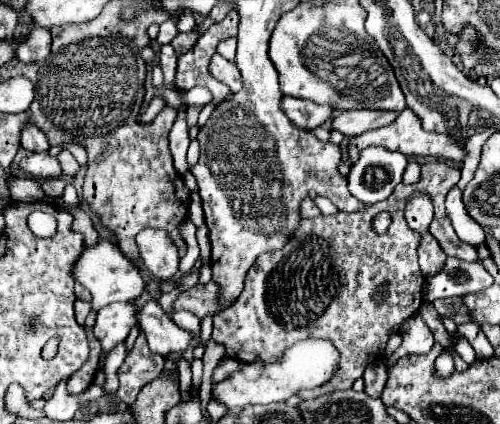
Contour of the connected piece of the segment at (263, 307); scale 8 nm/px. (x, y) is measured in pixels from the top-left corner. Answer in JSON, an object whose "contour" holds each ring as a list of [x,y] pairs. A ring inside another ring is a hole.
{"contour":[[[428,162],[422,166],[422,180],[418,184],[398,184],[392,196],[380,204],[354,214],[336,212],[334,216],[320,214],[310,220],[300,220],[284,248],[264,252],[256,258],[234,306],[214,316],[212,338],[222,342],[226,354],[238,362],[254,362],[256,358],[274,362],[294,342],[308,338],[330,340],[342,356],[340,372],[323,386],[296,394],[302,399],[312,399],[334,390],[352,388],[354,380],[364,374],[364,368],[372,364],[372,360],[382,358],[388,336],[398,332],[404,320],[414,316],[424,302],[424,276],[418,268],[416,254],[420,234],[404,222],[404,204],[408,196],[416,192],[434,196],[434,220],[430,232],[435,237],[443,234],[437,239],[443,252],[468,262],[476,260],[476,248],[464,244],[456,236],[444,210],[444,198],[458,180],[458,166]],[[380,212],[392,216],[386,234],[376,234],[372,230],[372,220]],[[384,284],[388,286],[388,296],[386,300],[376,302],[372,294]]]}

